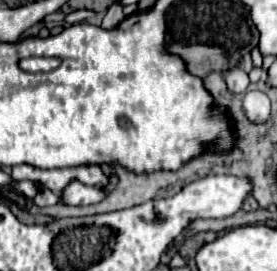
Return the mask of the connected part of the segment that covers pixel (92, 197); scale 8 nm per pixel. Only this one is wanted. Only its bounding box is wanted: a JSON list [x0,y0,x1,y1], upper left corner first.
[59,175,118,206]

